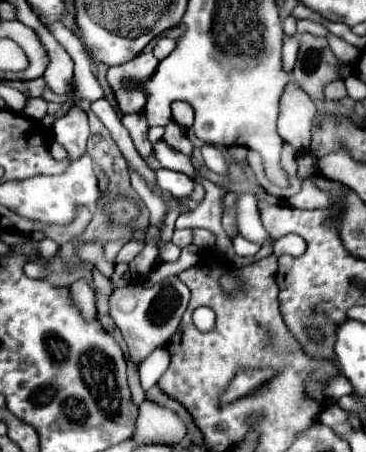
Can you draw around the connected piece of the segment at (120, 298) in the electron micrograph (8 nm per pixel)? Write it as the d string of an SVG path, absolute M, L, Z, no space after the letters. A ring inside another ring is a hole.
M168 276L162 282L154 284L152 288L130 284L112 292L112 296L108 298L110 318L120 328L130 348L130 356L136 364L140 364L142 358L146 358L156 346L162 346L172 338L188 306L188 300L190 300L190 290L178 276Z

